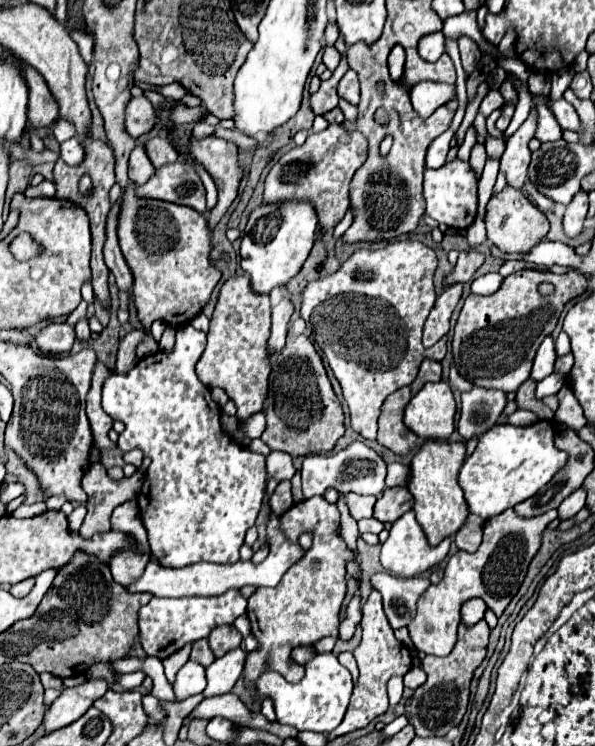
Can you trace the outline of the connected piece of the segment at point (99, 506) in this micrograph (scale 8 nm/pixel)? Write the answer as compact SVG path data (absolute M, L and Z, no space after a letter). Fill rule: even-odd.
M92 463L90 471L86 471L82 479L82 487L88 493L88 515L80 527L80 535L84 539L90 539L96 533L110 531L110 515L114 507L136 499L142 489L142 481L142 473L134 473L132 477L114 481L108 477L106 467L102 463Z

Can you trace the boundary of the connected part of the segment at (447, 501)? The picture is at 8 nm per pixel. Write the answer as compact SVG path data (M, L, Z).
M428 439L410 463L408 489L414 495L416 519L422 525L430 545L438 545L444 537L456 535L470 515L464 491L458 485L458 473L464 461L466 461L466 445L462 441L450 443Z

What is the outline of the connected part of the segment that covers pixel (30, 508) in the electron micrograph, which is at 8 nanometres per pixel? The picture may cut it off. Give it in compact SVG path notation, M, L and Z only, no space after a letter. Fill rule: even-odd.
M34 503L34 505L20 505L12 515L18 517L18 519L24 519L24 517L36 517L40 513L46 511L46 503Z

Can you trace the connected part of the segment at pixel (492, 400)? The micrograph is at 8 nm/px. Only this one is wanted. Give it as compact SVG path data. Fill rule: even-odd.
M476 387L468 393L462 393L460 419L456 431L468 441L472 435L482 435L494 427L498 415L506 405L506 395L494 389Z

